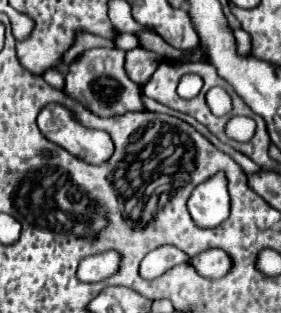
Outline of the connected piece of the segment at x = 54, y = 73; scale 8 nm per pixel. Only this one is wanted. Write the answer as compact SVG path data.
M50 68L48 72L44 72L44 80L54 88L64 88L64 74L58 68Z

